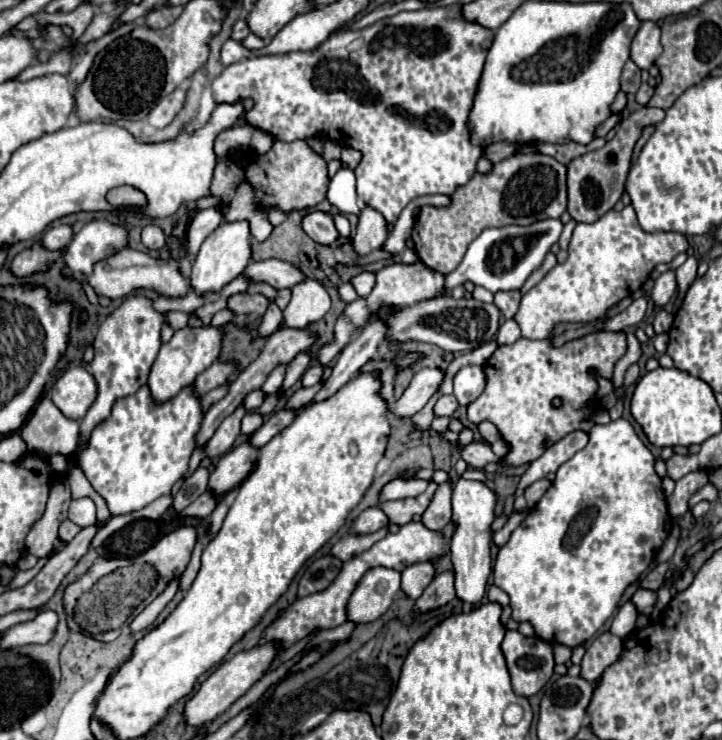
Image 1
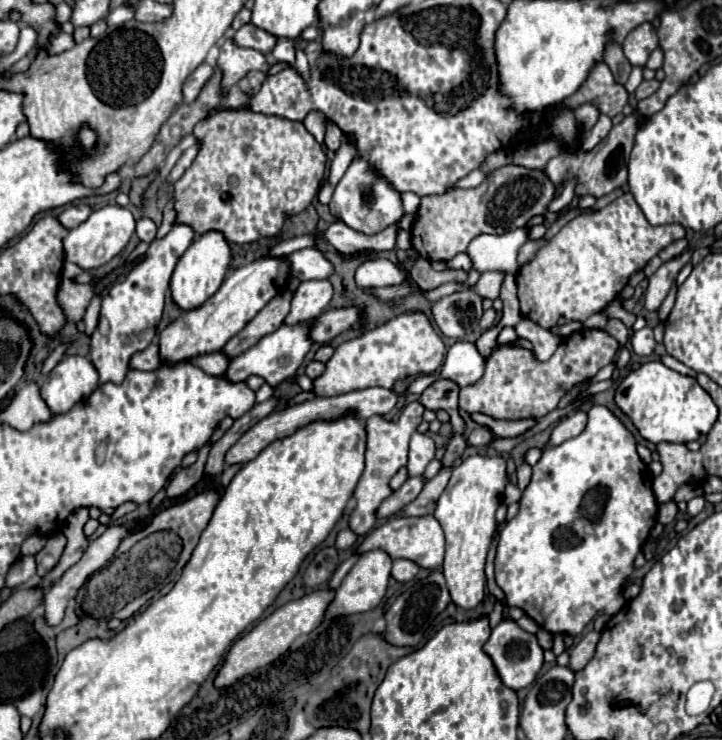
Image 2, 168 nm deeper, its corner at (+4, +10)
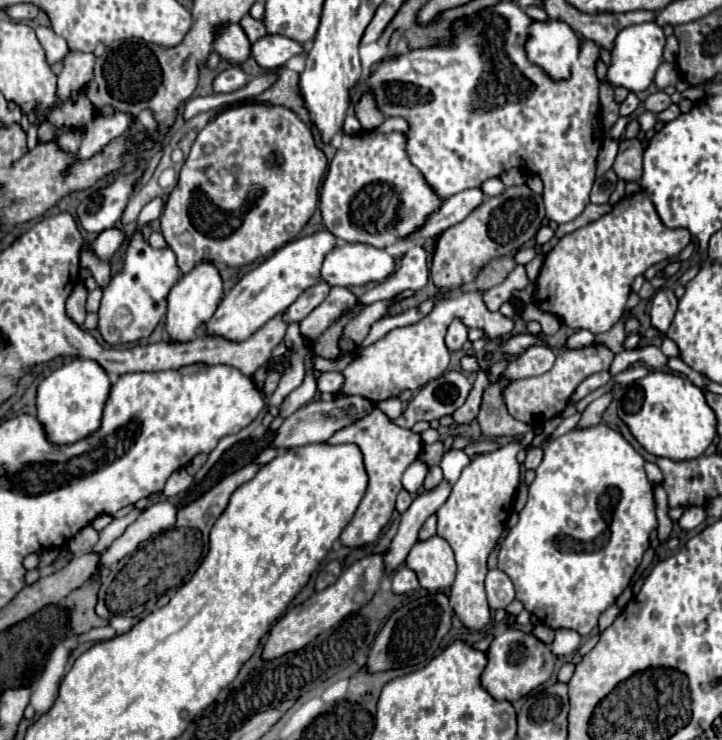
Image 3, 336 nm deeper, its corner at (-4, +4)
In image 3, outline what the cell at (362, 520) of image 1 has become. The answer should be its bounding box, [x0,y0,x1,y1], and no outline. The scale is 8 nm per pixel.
[424,467,442,491]

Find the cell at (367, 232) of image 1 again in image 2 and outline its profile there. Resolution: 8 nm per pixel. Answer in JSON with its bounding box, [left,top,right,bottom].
[328,157,404,235]

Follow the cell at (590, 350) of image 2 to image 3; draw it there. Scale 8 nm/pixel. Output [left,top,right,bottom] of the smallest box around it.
[502,343,614,427]

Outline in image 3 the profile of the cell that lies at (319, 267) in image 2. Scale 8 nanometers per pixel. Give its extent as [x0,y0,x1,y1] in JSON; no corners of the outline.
[320,243,394,287]

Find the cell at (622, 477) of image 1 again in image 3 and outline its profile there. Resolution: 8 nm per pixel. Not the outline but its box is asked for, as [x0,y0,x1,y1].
[498,425,656,637]

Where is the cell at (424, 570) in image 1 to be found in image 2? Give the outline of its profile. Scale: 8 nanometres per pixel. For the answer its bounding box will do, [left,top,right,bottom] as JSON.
[392,559,418,581]

